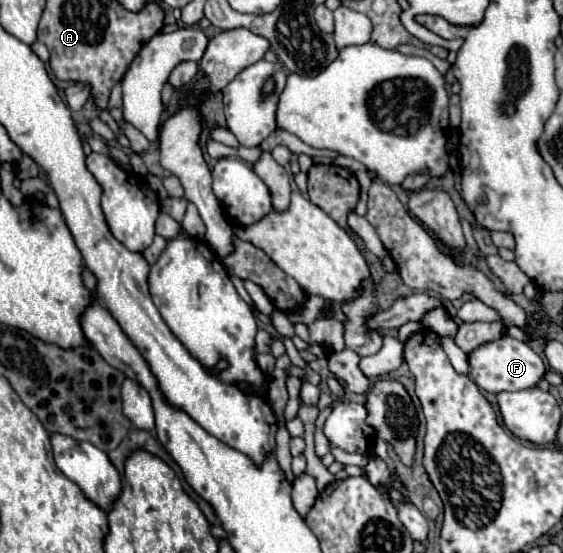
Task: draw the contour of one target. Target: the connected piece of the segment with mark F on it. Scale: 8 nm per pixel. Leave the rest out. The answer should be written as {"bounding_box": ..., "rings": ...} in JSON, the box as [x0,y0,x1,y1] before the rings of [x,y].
{"bounding_box":[469,335,547,393],"rings":[[[503,335],[503,339],[485,343],[477,347],[471,353],[469,359],[469,377],[485,391],[489,393],[501,393],[501,391],[521,391],[521,389],[531,389],[539,385],[543,379],[547,367],[545,361],[539,353],[535,353],[527,343],[517,341],[509,335]]]}

